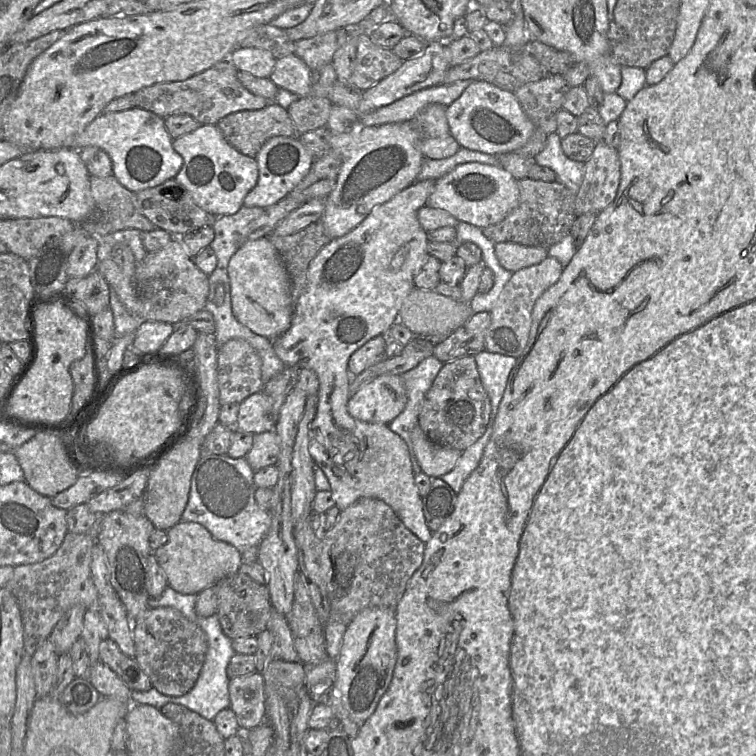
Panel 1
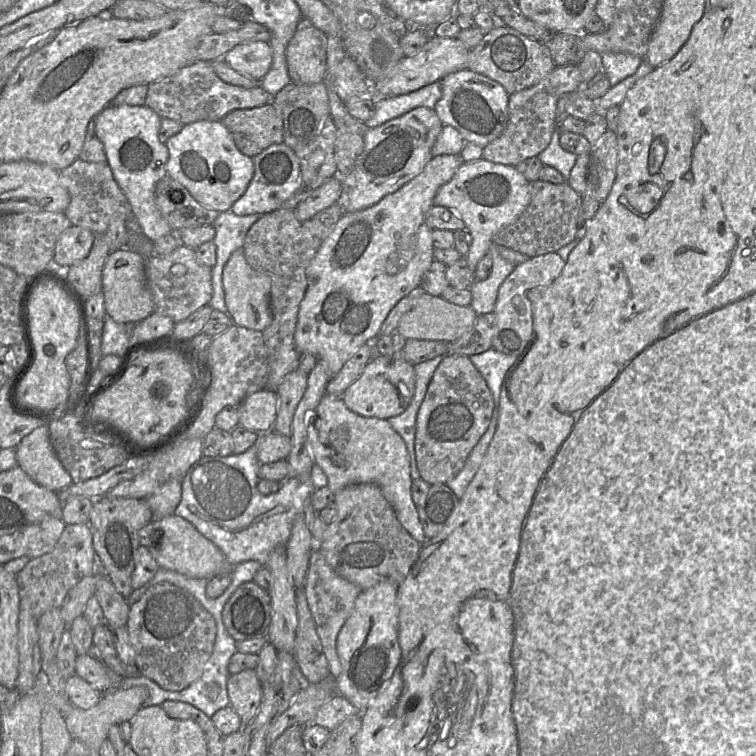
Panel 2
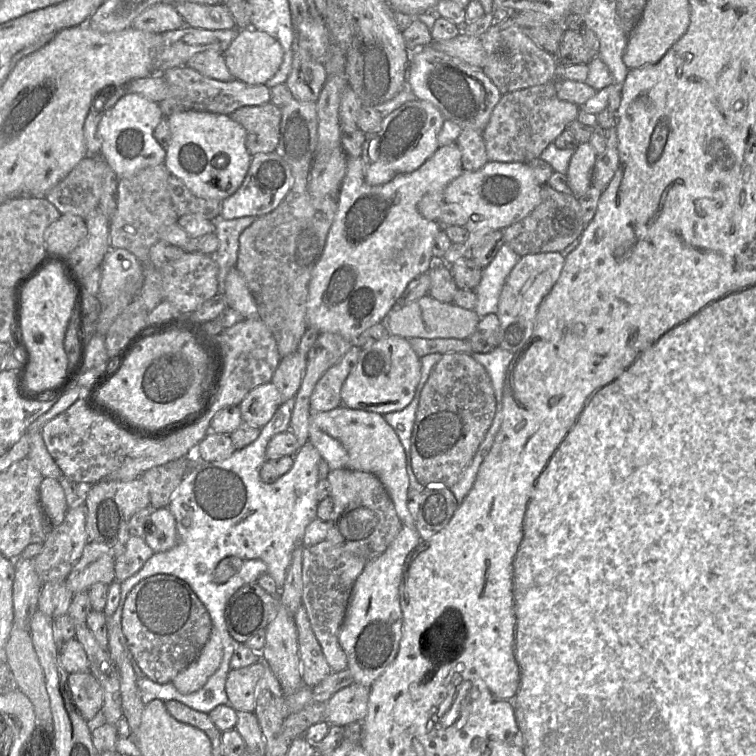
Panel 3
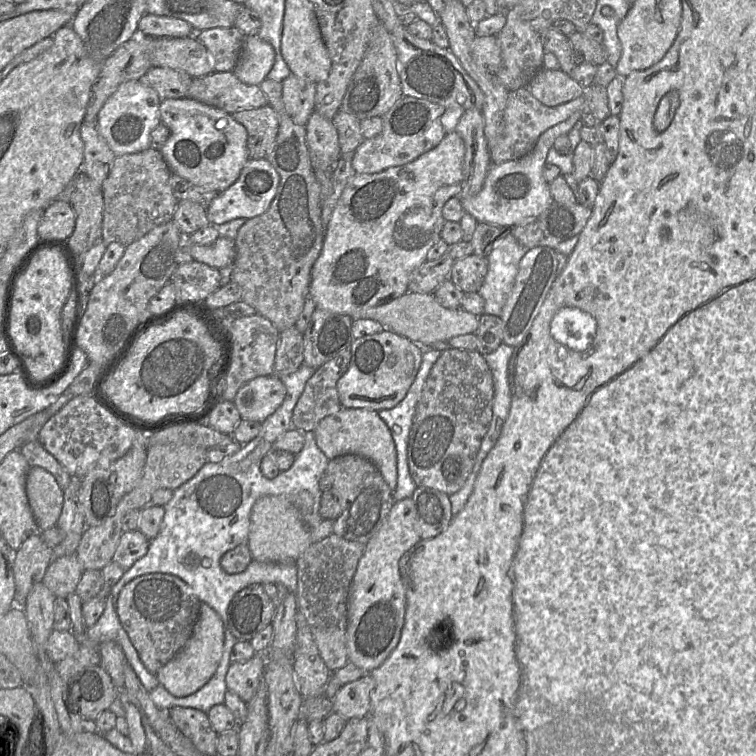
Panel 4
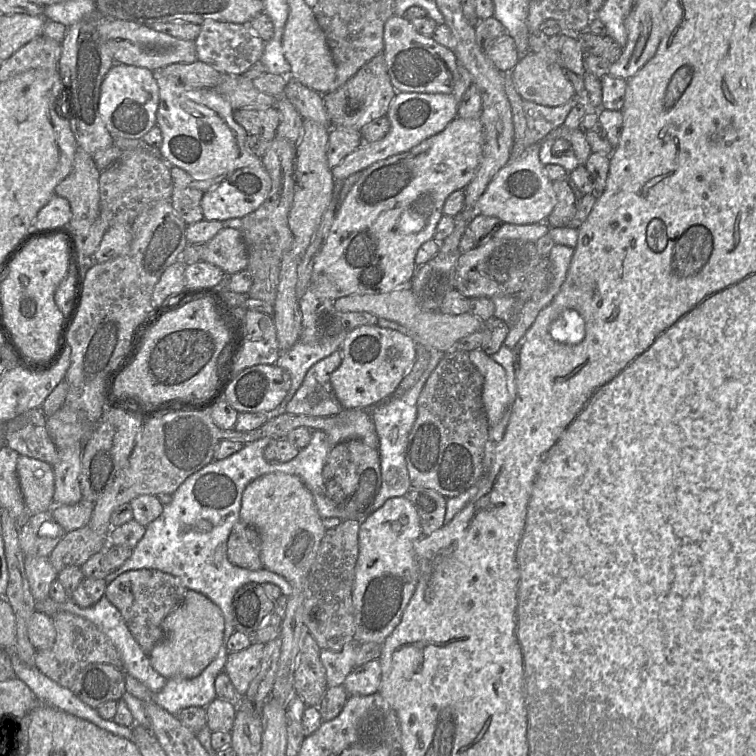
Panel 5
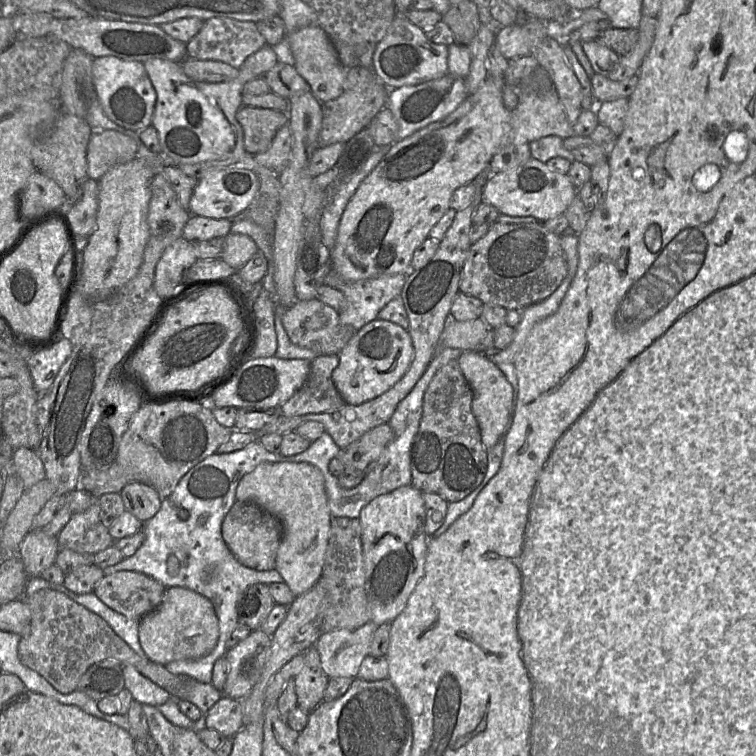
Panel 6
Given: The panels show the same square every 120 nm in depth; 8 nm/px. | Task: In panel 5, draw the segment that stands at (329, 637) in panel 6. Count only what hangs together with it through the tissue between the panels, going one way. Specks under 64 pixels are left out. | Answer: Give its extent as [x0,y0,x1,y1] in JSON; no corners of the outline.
[320,641,358,687]

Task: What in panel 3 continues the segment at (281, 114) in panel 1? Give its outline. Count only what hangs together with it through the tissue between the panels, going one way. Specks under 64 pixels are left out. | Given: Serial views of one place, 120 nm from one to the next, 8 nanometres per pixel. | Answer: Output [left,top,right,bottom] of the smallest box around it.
[229,102,281,156]

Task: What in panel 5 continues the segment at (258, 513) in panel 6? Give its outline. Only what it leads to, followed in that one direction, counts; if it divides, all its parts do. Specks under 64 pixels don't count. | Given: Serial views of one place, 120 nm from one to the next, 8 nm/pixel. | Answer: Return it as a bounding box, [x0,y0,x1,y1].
[227,520,261,570]

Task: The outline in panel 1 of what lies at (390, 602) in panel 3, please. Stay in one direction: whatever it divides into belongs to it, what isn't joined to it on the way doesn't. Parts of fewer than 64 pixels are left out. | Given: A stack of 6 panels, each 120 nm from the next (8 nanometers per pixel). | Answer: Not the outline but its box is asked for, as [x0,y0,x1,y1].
[335,610,397,726]

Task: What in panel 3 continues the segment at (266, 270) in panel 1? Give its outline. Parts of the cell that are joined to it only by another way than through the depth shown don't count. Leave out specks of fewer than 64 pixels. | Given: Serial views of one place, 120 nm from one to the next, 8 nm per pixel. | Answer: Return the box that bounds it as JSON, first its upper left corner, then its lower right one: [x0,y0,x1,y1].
[224,266,259,319]

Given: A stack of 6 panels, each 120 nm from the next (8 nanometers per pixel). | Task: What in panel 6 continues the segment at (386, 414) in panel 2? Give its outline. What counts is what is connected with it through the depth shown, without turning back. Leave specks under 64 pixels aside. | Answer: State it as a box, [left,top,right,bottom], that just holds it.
[332,319,413,405]

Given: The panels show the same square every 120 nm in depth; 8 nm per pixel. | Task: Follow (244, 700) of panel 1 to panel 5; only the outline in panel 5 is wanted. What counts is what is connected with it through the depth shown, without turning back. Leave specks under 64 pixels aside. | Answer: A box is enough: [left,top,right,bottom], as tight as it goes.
[224,641,264,697]

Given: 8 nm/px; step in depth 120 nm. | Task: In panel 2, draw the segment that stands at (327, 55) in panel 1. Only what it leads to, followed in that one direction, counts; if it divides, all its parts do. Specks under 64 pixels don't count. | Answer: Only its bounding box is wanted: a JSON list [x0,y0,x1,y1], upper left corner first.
[286,17,328,85]

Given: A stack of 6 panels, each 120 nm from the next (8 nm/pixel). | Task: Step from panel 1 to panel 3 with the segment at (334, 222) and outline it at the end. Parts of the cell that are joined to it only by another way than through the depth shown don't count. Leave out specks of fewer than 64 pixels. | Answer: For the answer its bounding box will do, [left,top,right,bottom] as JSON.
[361,99,445,185]

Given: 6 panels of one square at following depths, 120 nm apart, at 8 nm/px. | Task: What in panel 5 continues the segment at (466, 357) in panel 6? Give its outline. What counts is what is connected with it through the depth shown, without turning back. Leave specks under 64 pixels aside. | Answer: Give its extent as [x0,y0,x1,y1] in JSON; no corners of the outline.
[469,349,508,428]

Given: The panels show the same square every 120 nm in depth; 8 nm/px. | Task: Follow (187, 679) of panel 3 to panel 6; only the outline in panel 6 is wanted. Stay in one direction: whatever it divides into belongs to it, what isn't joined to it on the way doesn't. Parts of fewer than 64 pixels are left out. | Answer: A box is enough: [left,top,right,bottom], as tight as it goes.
[138,587,219,665]

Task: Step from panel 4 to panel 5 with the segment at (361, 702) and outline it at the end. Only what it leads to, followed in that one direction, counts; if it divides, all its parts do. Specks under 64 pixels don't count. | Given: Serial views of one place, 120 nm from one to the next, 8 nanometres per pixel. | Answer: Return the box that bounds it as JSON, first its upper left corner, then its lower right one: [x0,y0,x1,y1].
[343,659,381,696]

